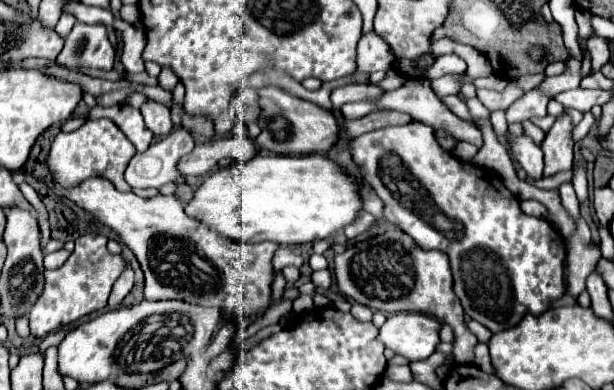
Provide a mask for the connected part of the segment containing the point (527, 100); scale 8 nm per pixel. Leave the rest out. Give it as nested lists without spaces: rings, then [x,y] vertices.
[[[538,87],[524,93],[518,101],[514,101],[508,109],[506,109],[506,119],[508,123],[522,123],[528,121],[532,117],[544,117],[546,115],[546,105],[552,97],[542,93]]]

